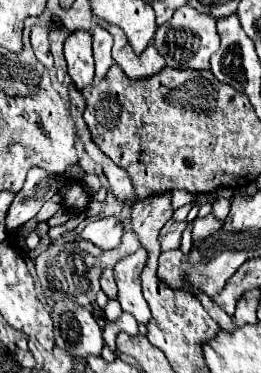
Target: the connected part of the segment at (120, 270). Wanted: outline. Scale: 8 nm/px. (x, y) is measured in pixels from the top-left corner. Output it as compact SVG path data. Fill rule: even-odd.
M144 248L136 250L132 256L120 260L114 268L114 278L118 284L118 302L124 312L130 312L138 322L150 320L148 302L144 302L144 294L140 288L140 272L144 270L148 252Z

